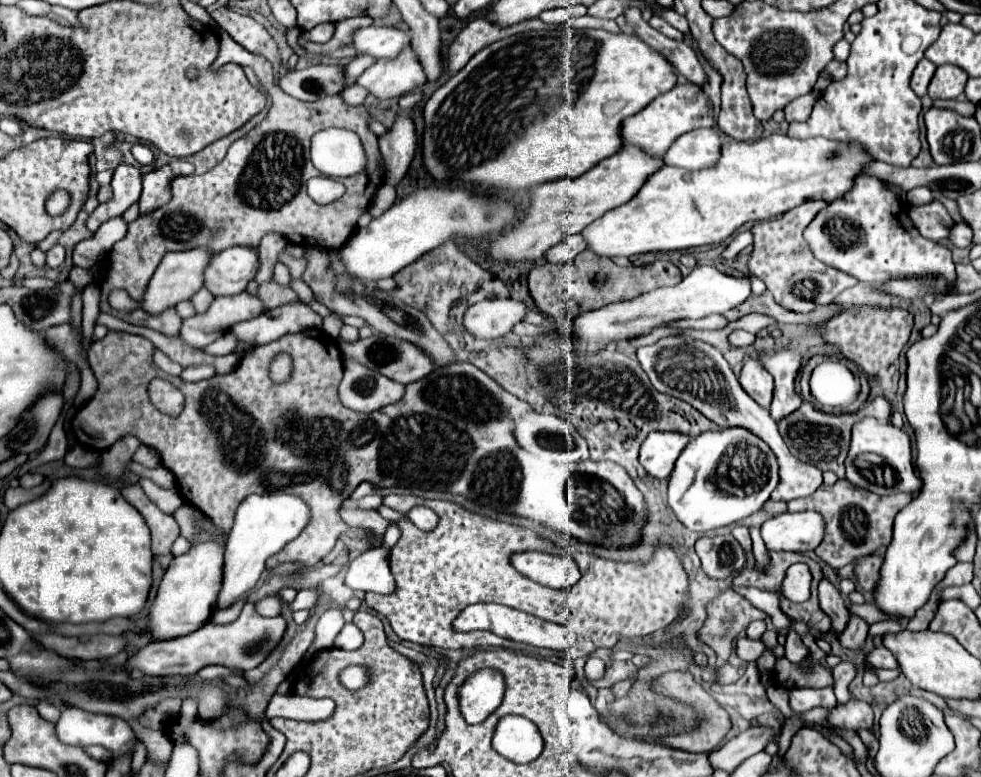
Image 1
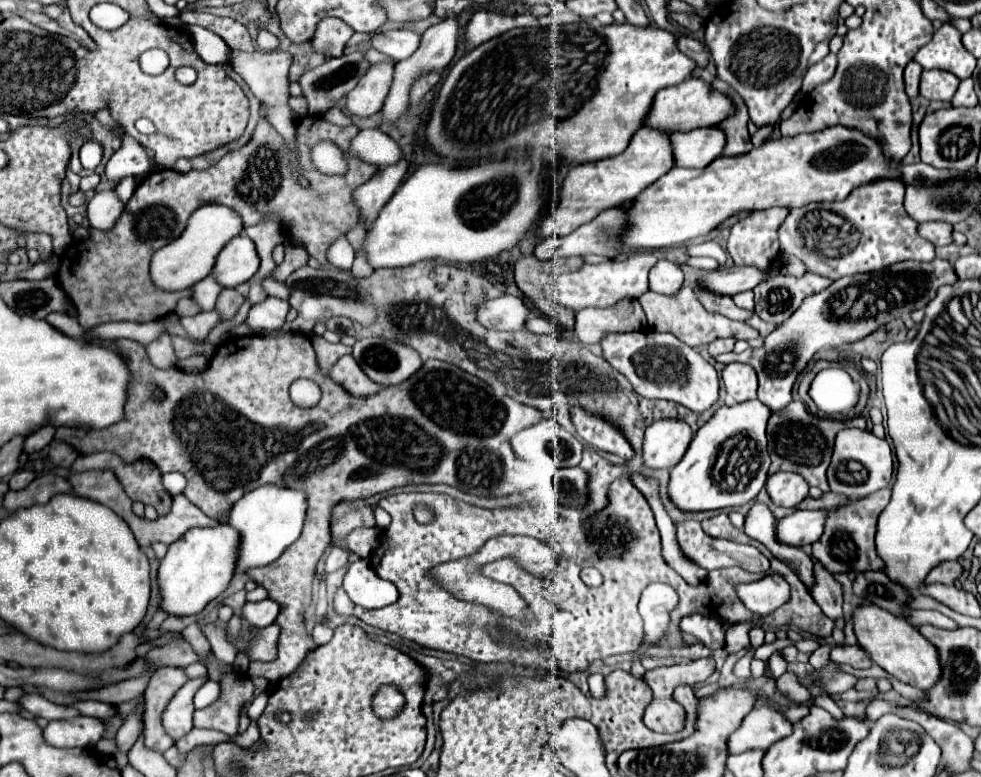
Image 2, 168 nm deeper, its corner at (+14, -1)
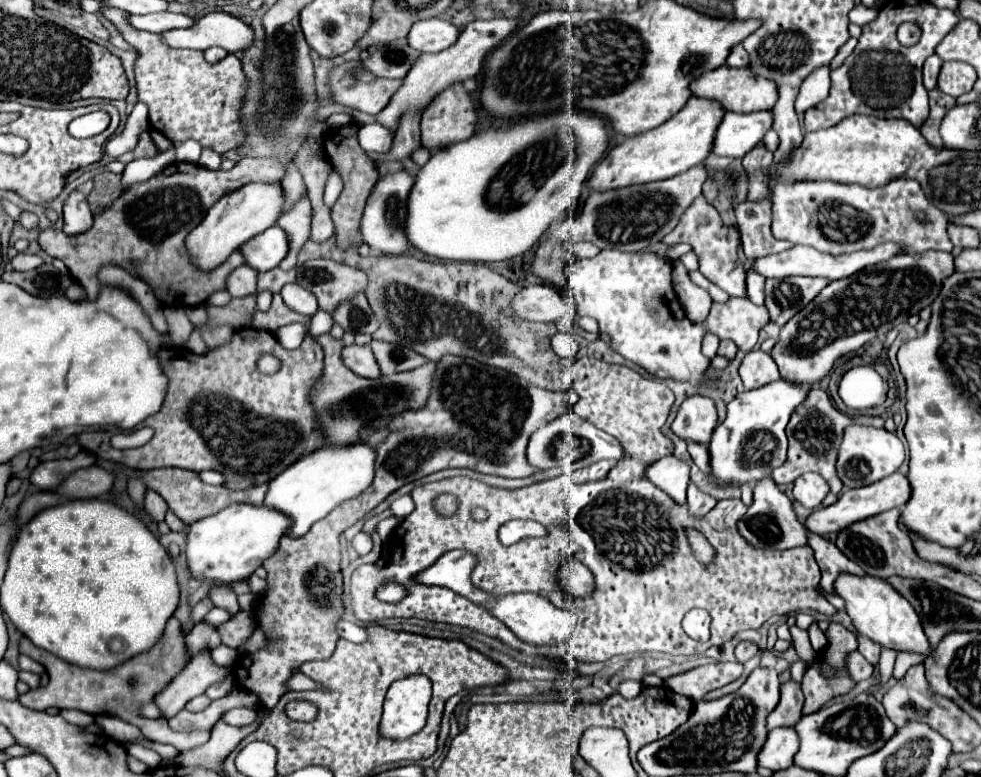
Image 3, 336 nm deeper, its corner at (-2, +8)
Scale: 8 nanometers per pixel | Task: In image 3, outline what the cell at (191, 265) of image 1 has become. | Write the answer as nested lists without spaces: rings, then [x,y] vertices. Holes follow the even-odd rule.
[[[248,183],[228,195],[224,195],[216,205],[210,207],[204,221],[188,235],[186,247],[192,255],[192,261],[208,271],[224,263],[232,251],[236,251],[242,243],[260,235],[268,227],[272,227],[284,207],[284,189],[280,183]]]

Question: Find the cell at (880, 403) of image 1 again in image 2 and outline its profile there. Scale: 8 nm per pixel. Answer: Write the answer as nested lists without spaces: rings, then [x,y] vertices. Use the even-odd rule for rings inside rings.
[[[794,400],[788,404],[788,408],[776,412],[768,420],[766,436],[768,436],[768,452],[772,458],[770,474],[788,470],[788,472],[798,472],[806,478],[810,486],[818,486],[822,492],[828,492],[828,480],[826,480],[826,470],[830,466],[830,456],[834,448],[834,436],[838,430],[848,428],[848,426],[858,426],[866,428],[866,420],[862,416],[852,418],[852,420],[832,420],[832,418],[818,418],[812,416],[806,406],[800,400]]]

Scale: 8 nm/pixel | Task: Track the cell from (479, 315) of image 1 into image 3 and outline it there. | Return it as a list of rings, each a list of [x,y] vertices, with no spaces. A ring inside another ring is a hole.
[[[532,285],[514,297],[514,311],[528,321],[552,323],[566,315],[576,317],[576,301],[556,287]]]

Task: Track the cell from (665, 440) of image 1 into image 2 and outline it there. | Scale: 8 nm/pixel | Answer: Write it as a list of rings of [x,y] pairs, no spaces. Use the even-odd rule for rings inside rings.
[[[668,418],[652,422],[642,440],[642,460],[646,468],[672,468],[684,456],[692,440],[688,424]]]

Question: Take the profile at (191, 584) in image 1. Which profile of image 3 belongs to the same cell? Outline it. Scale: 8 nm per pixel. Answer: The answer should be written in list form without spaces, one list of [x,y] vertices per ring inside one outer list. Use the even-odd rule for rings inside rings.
[[[232,503],[226,509],[200,519],[188,527],[188,567],[196,579],[208,579],[214,583],[236,583],[252,575],[264,559],[274,555],[280,547],[280,539],[292,529],[292,519],[282,511],[274,511],[266,505]]]

